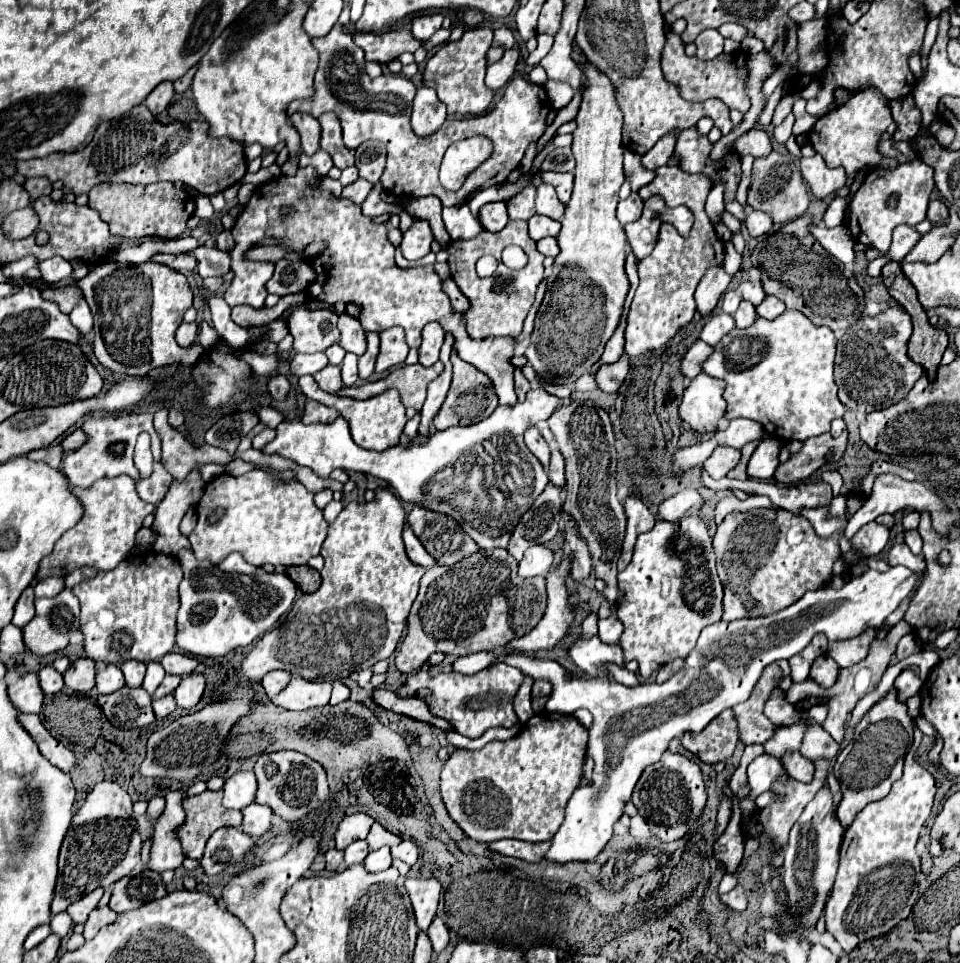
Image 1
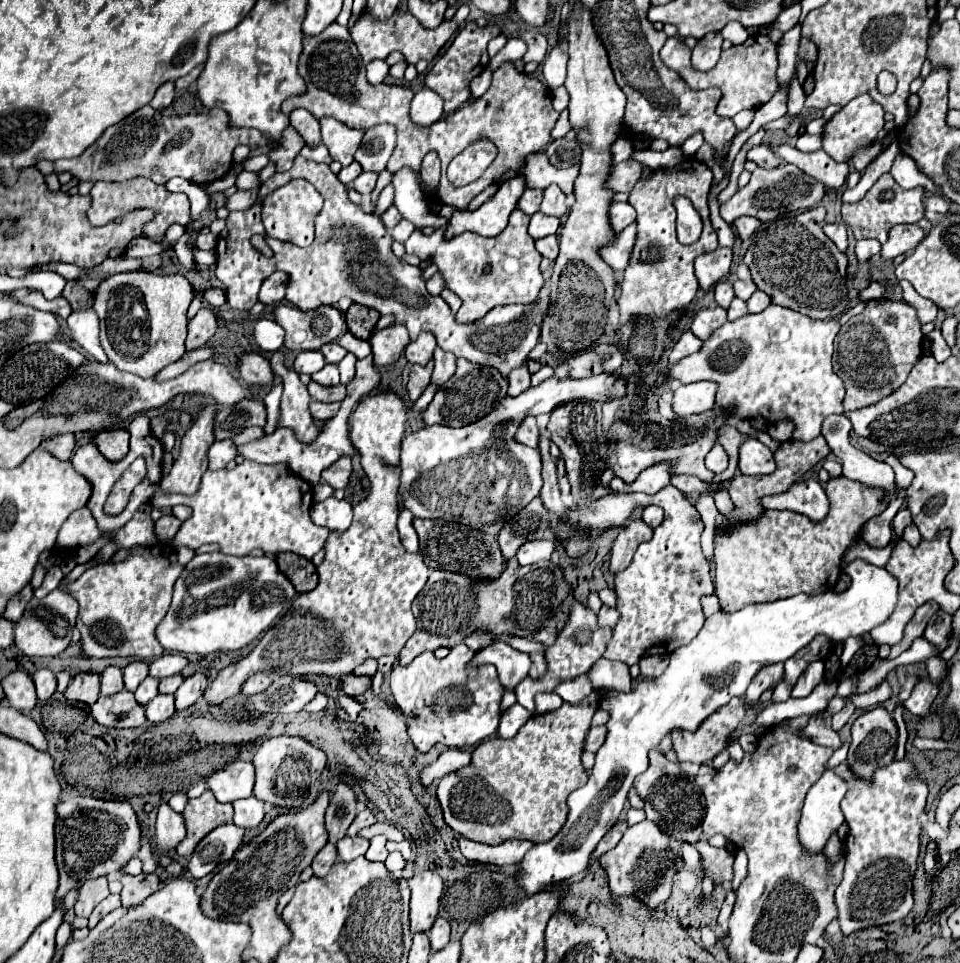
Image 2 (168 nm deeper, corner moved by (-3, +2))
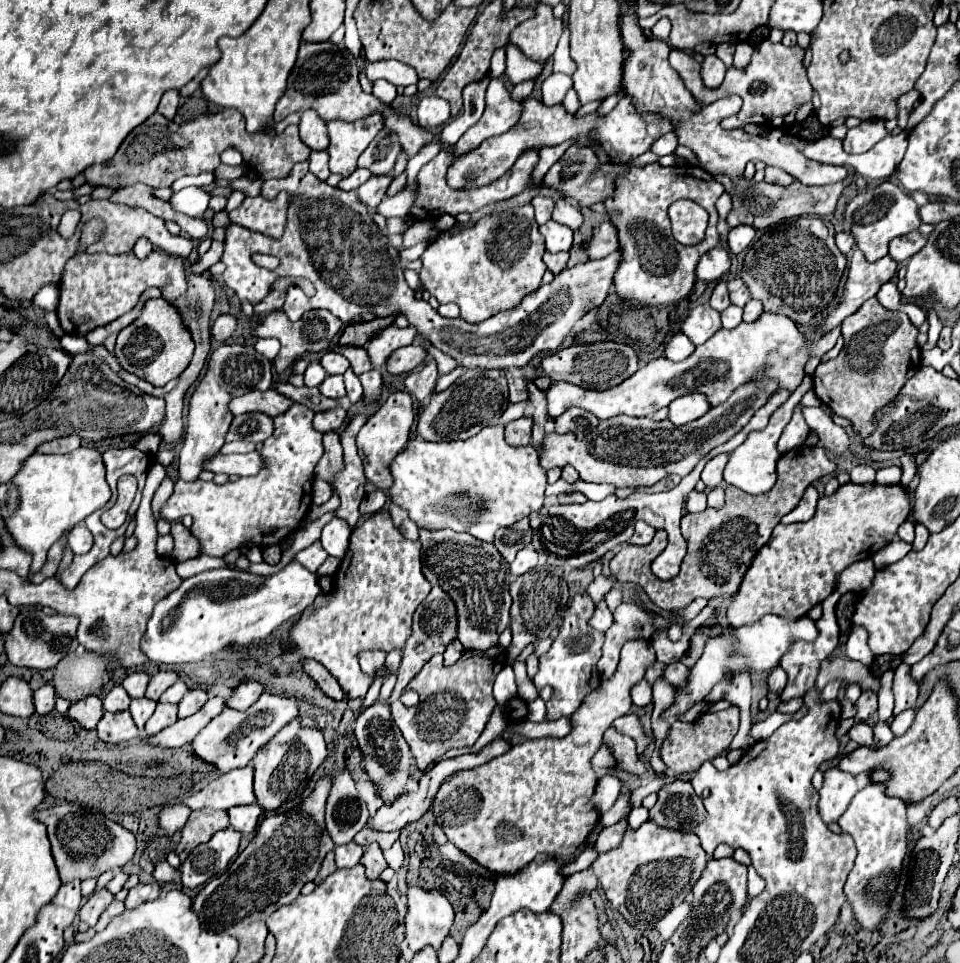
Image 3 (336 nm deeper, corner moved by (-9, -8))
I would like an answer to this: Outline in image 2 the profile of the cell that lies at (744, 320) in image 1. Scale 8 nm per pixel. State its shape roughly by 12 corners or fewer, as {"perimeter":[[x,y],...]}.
{"perimeter":[[733,299],[727,307],[727,319],[735,321],[747,313],[741,299]]}

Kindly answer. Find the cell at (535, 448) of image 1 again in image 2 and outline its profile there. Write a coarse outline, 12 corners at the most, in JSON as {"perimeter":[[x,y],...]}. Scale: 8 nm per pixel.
{"perimeter":[[525,417],[515,433],[515,441],[537,447],[539,429],[535,417]]}

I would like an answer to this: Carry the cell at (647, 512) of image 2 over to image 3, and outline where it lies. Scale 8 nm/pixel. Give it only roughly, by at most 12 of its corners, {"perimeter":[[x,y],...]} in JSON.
{"perimeter":[[639,521],[629,543],[647,545],[657,529]]}

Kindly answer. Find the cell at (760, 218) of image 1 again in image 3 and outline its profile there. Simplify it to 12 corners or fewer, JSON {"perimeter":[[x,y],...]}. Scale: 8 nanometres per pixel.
{"perimeter":[[737,225],[729,231],[729,247],[735,255],[755,239],[755,229]]}

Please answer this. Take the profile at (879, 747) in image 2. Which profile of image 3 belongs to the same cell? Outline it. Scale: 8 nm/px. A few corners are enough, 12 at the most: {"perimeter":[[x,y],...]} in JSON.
{"perimeter":[[867,723],[851,727],[849,737],[861,747],[875,749],[875,735]]}

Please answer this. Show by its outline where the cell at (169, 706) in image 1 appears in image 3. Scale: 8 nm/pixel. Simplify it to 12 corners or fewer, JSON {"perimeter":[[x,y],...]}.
{"perimeter":[[159,703],[145,725],[157,735],[177,721],[177,705]]}

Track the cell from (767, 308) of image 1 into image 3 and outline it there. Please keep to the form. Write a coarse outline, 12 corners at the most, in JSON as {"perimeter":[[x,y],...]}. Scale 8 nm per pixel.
{"perimeter":[[757,299],[745,305],[743,321],[757,321],[763,313],[763,305]]}

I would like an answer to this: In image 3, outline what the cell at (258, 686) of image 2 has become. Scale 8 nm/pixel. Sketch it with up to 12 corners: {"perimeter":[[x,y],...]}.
{"perimeter":[[257,681],[241,683],[227,707],[247,711],[263,693]]}

